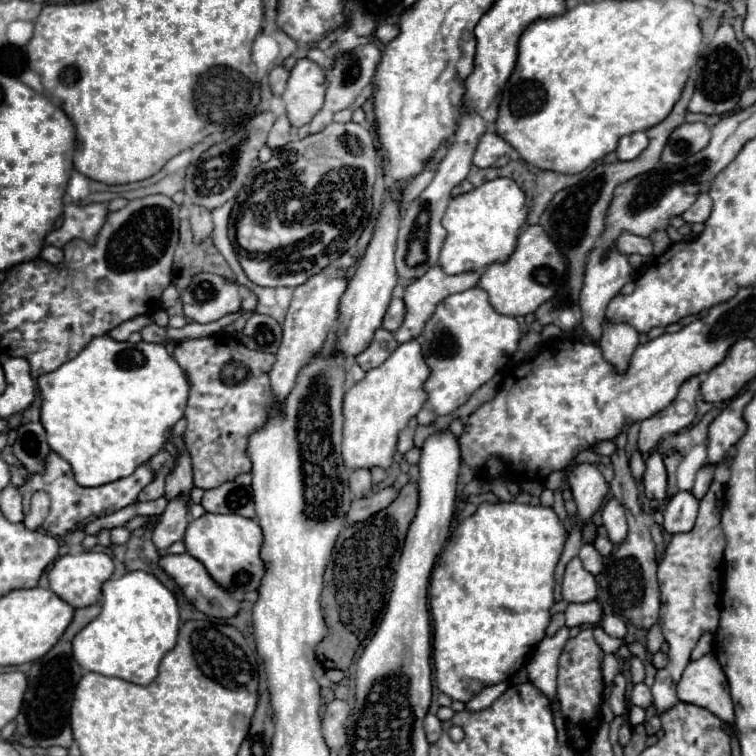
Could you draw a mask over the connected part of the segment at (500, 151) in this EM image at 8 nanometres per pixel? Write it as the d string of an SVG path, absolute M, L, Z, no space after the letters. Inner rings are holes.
M489 130L489 134L485 134L485 138L481 138L481 146L477 146L475 156L473 156L473 164L477 168L501 168L511 160L513 148L497 138L495 132Z

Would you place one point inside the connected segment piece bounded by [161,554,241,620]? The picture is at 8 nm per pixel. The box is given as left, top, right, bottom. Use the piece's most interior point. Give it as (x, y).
(200, 589)

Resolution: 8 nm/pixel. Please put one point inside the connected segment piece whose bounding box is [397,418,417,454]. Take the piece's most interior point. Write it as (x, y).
(405, 443)

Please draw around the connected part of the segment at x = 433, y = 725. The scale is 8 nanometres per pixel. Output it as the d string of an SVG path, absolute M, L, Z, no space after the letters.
M427 714L425 718L425 732L427 732L427 740L429 744L435 744L441 736L441 720L435 714Z

